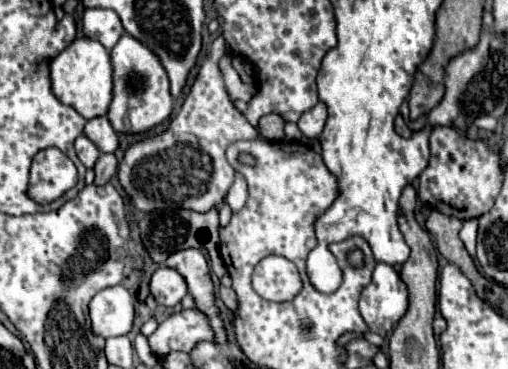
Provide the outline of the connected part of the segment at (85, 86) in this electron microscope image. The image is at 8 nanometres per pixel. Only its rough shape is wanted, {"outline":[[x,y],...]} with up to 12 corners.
{"outline":[[88,37],[56,59],[54,95],[84,119],[108,113],[110,53]]}

